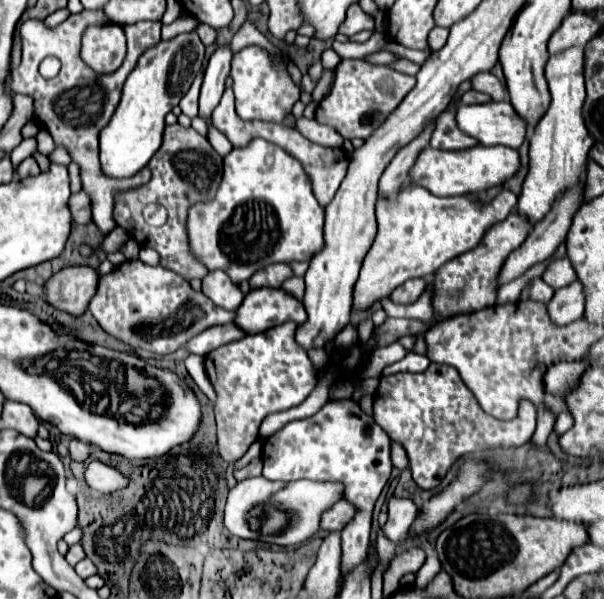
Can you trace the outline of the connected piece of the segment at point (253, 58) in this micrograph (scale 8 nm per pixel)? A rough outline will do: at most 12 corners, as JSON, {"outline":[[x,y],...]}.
{"outline":[[259,46],[233,54],[237,114],[281,122],[297,102],[283,60]]}

